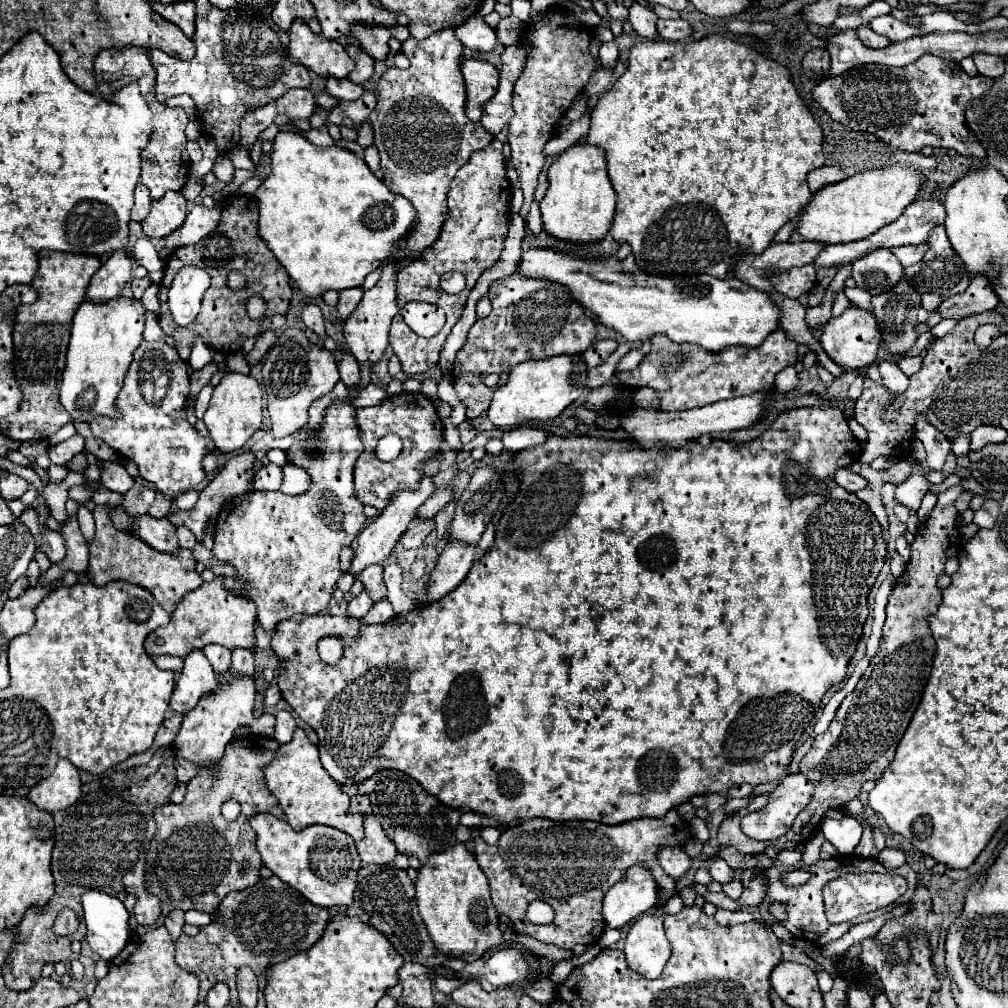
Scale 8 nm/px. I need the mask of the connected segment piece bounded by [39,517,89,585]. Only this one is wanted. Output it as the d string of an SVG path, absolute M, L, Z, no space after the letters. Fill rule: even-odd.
M69 517L69 521L63 525L63 529L61 529L61 535L63 535L63 539L65 539L65 545L67 545L67 557L65 557L65 561L61 561L59 565L51 565L51 569L43 575L43 577L39 577L39 583L45 583L45 585L49 585L49 583L53 583L53 581L57 581L57 579L61 579L63 577L63 573L69 569L69 571L73 571L77 577L81 577L81 575L85 575L87 573L87 555L89 555L89 549L87 549L87 545L83 543L83 535L81 535L81 531L79 531L79 525L77 525L77 517Z

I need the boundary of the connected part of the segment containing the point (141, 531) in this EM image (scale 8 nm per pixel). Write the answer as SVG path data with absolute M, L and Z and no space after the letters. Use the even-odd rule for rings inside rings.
M151 515L135 517L131 531L145 541L149 547L161 553L173 553L179 549L179 541L175 535L175 527L167 519L155 519Z

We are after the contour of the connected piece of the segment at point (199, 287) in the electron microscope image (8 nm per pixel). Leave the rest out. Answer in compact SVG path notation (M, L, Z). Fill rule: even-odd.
M183 267L169 289L169 309L179 327L187 327L199 313L199 303L209 287L209 275L199 267Z

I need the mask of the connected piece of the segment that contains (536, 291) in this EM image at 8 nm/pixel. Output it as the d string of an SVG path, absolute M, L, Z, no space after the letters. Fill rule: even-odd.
M509 275L505 279L493 281L489 289L489 299L493 303L493 311L485 319L477 319L475 325L469 329L467 343L457 353L453 363L453 385L457 395L467 405L467 419L477 419L485 409L489 409L491 395L495 387L487 387L483 379L487 375L501 375L511 371L517 363L529 361L529 359L547 359L553 355L577 355L585 353L585 349L595 341L597 329L591 315L585 313L585 309L575 301L575 297L569 293L569 289L561 283L553 283L547 279L533 279L533 277L521 277L521 275Z

